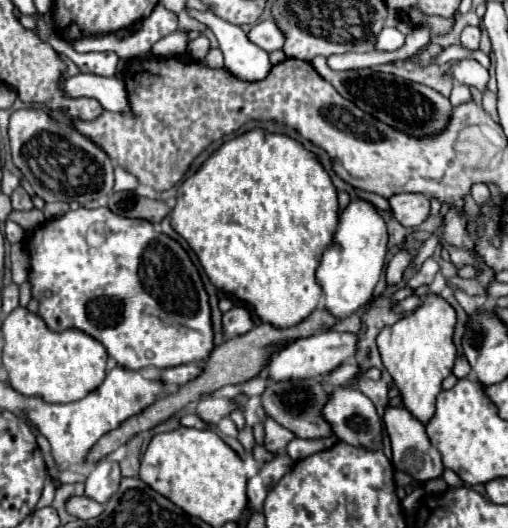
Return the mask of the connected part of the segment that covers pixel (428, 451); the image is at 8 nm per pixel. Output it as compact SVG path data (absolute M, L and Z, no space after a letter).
M386 407L384 421L386 421L390 441L392 441L392 463L398 471L412 475L416 481L430 481L430 479L442 477L442 473L444 473L442 457L430 445L426 427L416 417L412 417L412 413L408 413L404 407Z

